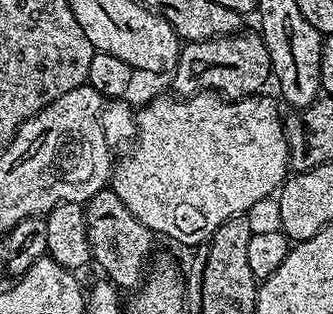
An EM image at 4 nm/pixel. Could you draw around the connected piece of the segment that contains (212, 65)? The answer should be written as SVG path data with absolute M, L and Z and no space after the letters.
M238 31L229 37L212 37L206 41L190 41L182 44L181 54L174 67L174 94L194 97L197 93L216 93L225 99L251 97L262 92L265 84L270 84L273 68L271 55L265 40L256 32Z

